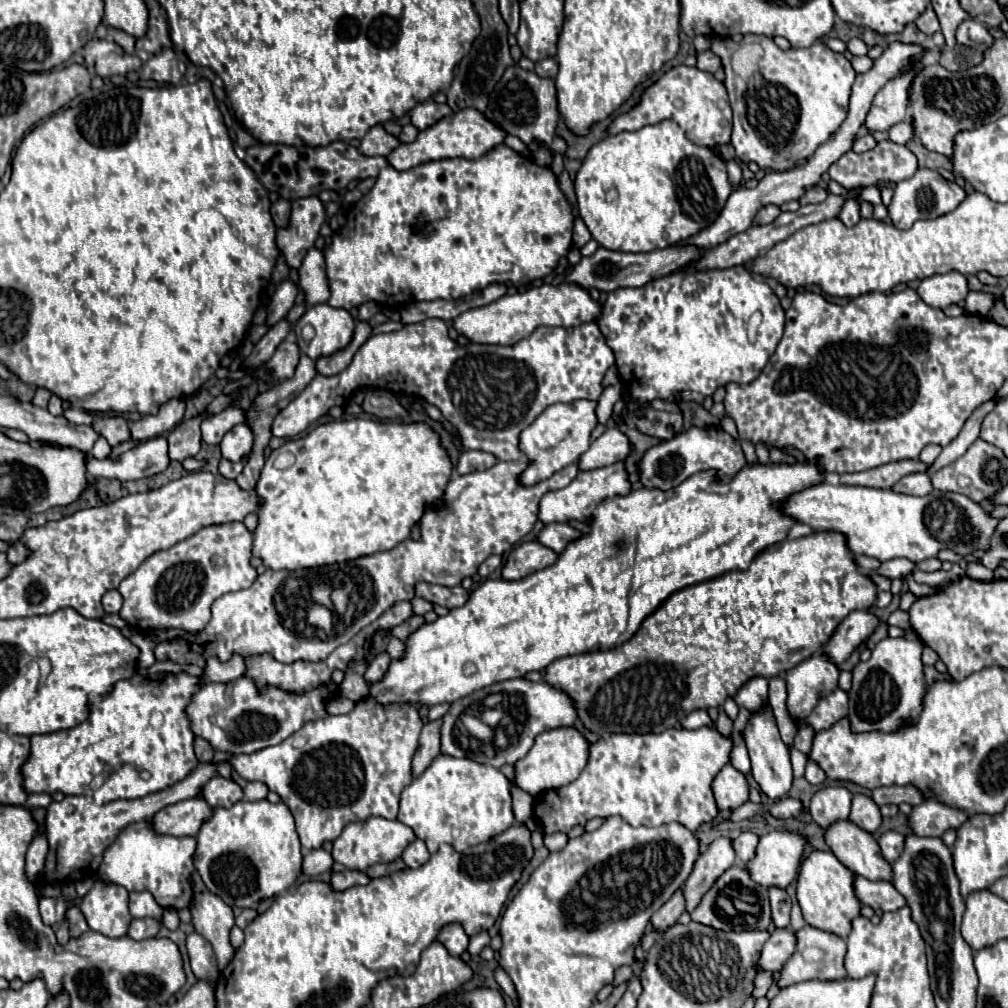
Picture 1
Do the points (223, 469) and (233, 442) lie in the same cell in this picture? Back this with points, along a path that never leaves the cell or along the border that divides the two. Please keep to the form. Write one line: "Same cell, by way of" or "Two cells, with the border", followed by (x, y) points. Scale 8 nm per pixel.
Two cells, with the border (223, 458), (225, 460), (231, 461), (232, 463), (241, 461), (243, 460), (243, 458), (247, 458)

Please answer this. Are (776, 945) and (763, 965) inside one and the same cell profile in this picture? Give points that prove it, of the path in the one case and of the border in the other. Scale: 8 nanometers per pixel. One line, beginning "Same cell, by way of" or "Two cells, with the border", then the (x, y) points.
Same cell, by way of (770, 955)

